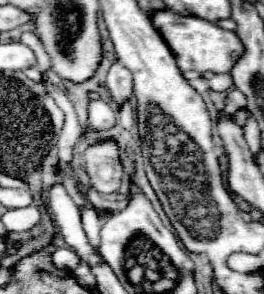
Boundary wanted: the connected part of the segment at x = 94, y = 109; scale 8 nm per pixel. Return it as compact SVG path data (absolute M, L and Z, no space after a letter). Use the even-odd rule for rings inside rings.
M92 100L88 104L88 122L90 122L90 128L96 132L110 130L116 124L116 112L108 102Z

